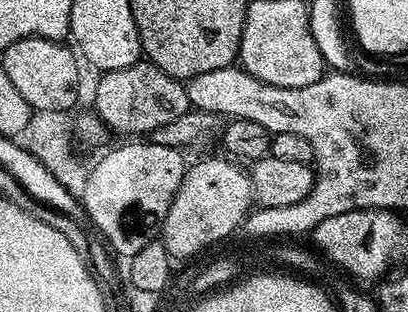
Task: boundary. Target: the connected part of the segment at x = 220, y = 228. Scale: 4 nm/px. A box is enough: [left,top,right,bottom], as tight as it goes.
[159,156,255,261]

